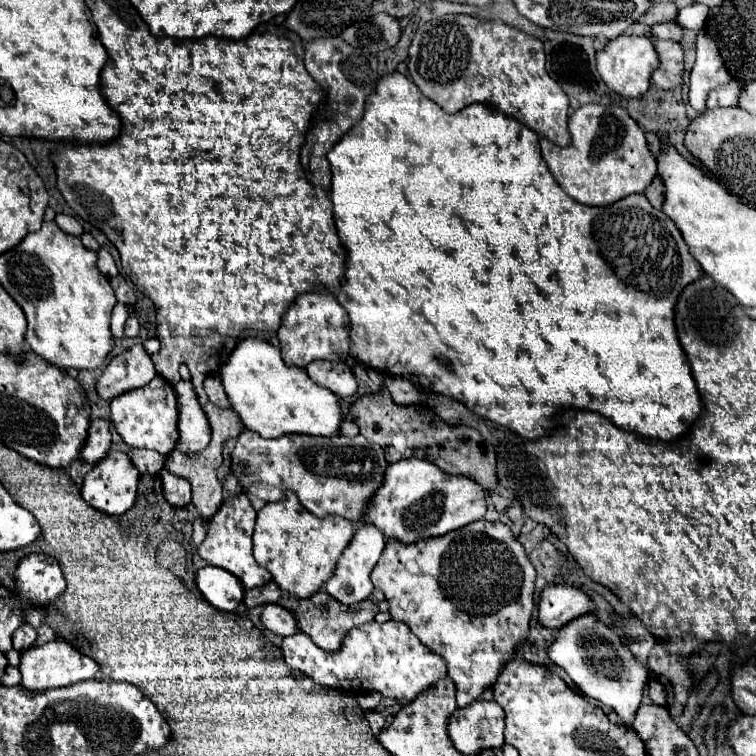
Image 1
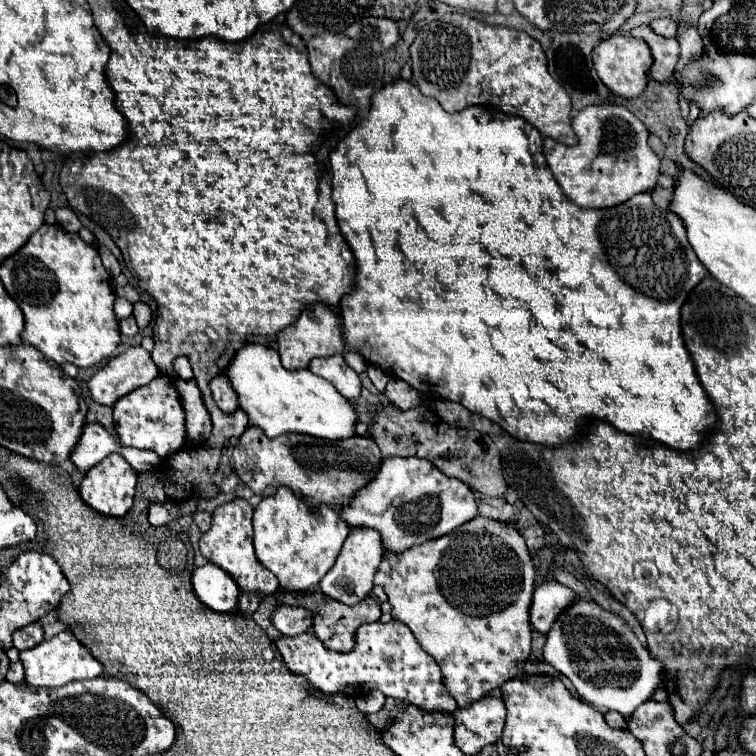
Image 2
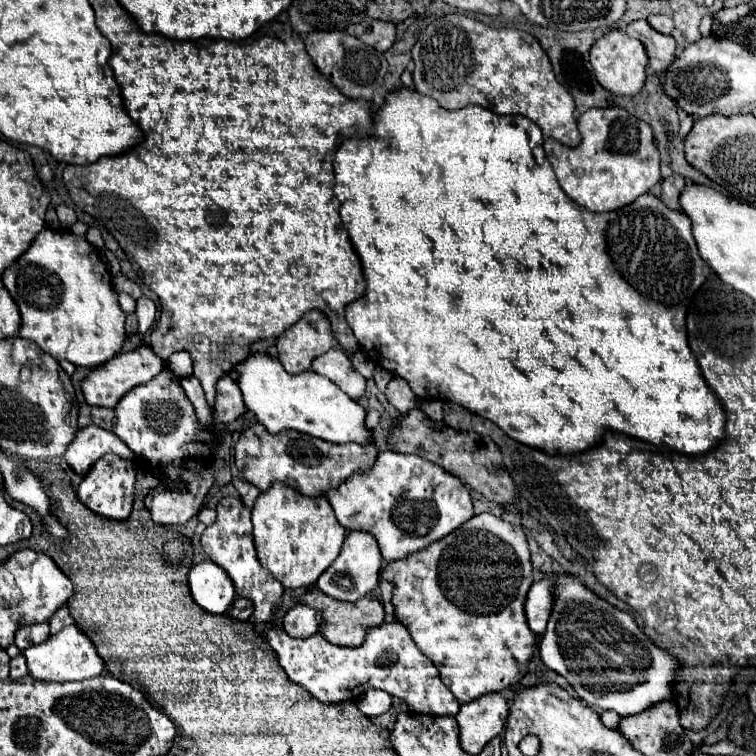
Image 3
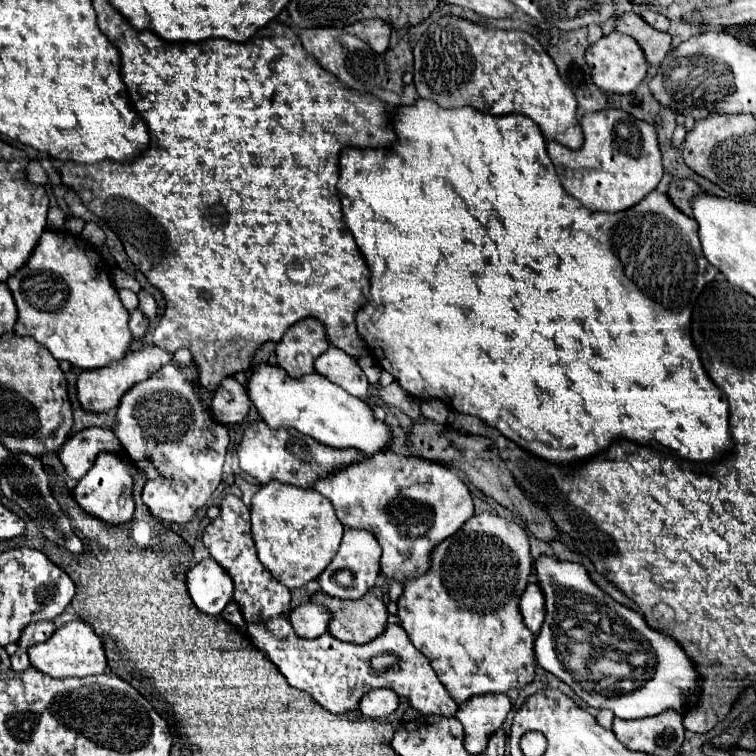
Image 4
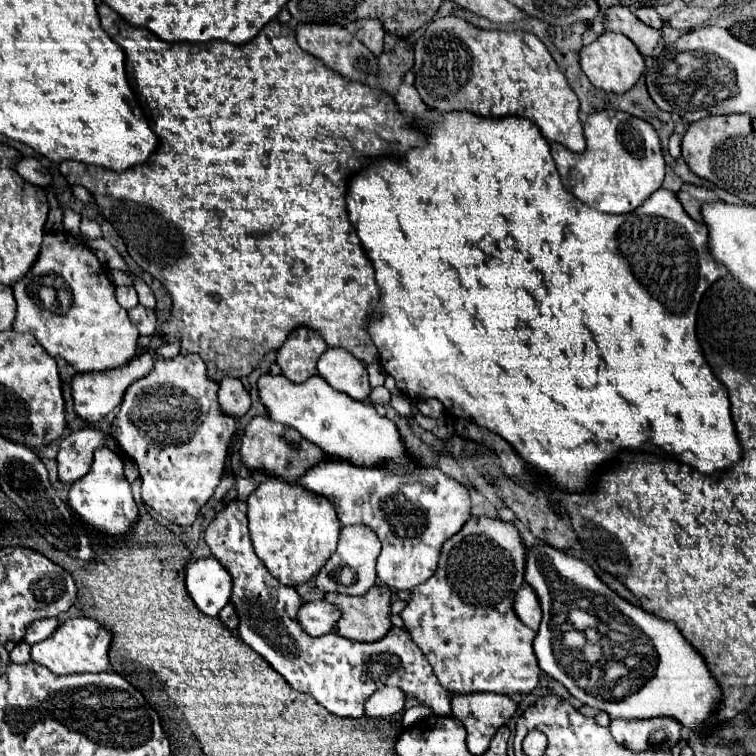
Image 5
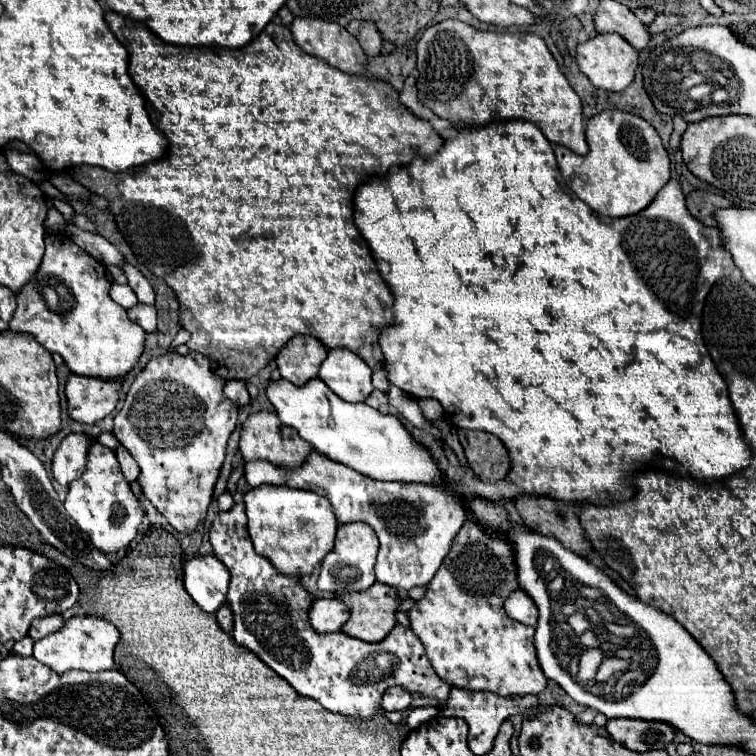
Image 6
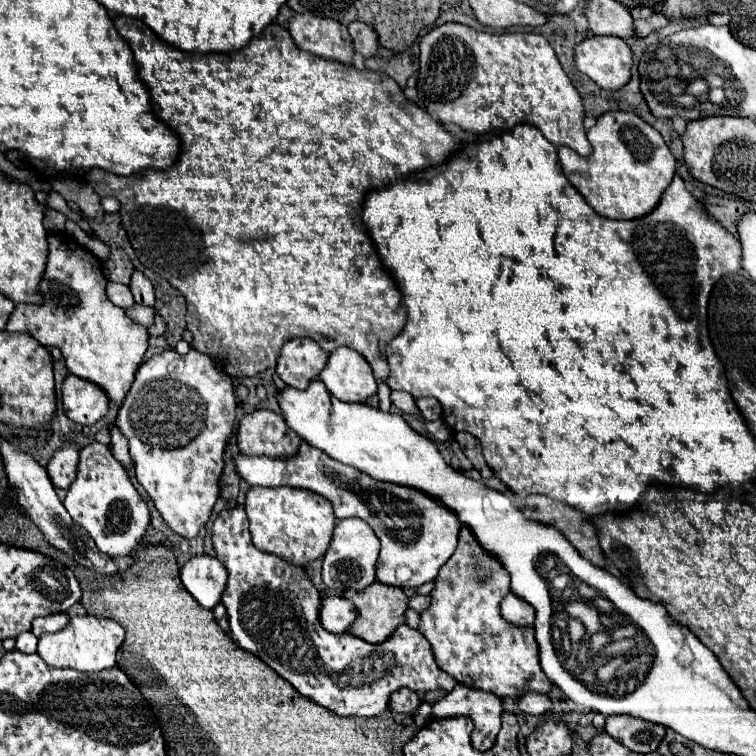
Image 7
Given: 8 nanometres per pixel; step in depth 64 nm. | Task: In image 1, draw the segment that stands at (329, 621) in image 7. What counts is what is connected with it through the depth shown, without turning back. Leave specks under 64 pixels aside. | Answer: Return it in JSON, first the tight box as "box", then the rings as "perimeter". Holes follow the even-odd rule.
{"box":[260,604,298,636],"perimeter":[[[264,604],[260,622],[278,636],[290,636],[290,634],[296,634],[298,630],[294,624],[294,616],[288,610],[280,608],[278,604]]]}

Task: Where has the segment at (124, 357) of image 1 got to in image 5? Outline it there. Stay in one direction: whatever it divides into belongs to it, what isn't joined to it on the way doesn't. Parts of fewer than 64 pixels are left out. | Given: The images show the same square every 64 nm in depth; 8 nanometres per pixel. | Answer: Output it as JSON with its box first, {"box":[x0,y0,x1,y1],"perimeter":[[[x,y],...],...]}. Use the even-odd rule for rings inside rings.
{"box":[72,344,180,422],"perimeter":[[[162,344],[158,346],[154,352],[144,352],[144,354],[136,354],[124,368],[112,368],[112,370],[104,370],[104,372],[86,372],[86,374],[74,374],[72,380],[72,398],[74,398],[74,408],[78,412],[78,416],[86,422],[98,422],[102,420],[108,412],[112,412],[120,402],[122,396],[126,392],[126,388],[144,378],[146,374],[150,374],[150,370],[154,368],[156,360],[166,360],[166,358],[176,358],[180,354],[180,344]]]}

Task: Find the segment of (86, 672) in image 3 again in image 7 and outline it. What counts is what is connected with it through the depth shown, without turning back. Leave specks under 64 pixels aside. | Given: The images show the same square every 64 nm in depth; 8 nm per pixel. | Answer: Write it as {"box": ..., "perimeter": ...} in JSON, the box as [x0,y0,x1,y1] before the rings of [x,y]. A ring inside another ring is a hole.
{"box":[38,616,124,672],"perimeter":[[[72,616],[70,622],[54,634],[44,634],[38,642],[38,656],[52,668],[74,668],[80,672],[98,672],[112,668],[116,652],[124,640],[124,628],[108,618]]]}

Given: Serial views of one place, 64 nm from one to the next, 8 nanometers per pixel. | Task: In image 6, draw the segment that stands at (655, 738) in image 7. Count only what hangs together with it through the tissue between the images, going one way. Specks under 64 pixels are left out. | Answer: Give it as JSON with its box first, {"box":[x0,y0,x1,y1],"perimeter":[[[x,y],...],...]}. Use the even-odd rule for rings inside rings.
{"box":[606,718,674,752],"perimeter":[[[616,718],[608,720],[606,730],[618,744],[634,752],[660,750],[674,742],[674,728],[664,722]]]}

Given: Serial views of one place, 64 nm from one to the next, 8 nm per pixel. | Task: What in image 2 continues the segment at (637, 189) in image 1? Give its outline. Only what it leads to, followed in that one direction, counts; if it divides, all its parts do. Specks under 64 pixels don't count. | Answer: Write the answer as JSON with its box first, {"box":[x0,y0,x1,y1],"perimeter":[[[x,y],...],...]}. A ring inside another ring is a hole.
{"box":[544,106,660,208],"perimeter":[[[588,106],[572,118],[578,136],[576,146],[560,146],[544,138],[546,162],[564,194],[582,208],[608,208],[626,202],[634,194],[654,188],[660,174],[660,158],[648,146],[648,130],[624,106]]]}

